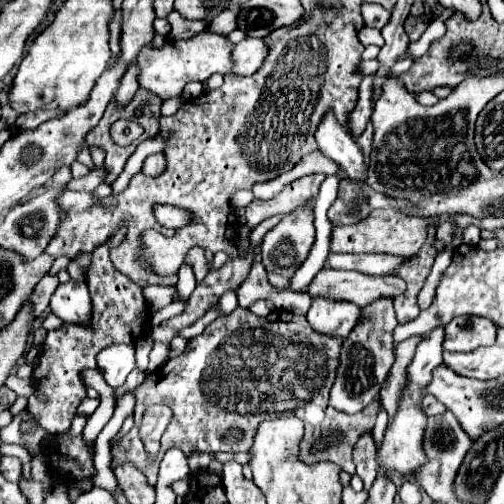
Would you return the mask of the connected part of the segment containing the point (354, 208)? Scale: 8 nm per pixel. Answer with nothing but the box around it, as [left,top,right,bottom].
[327,181,369,225]

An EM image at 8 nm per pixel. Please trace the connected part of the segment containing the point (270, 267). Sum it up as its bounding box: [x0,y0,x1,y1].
[261,203,315,275]

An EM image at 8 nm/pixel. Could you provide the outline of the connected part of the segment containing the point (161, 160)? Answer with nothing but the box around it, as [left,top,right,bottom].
[141,153,167,177]

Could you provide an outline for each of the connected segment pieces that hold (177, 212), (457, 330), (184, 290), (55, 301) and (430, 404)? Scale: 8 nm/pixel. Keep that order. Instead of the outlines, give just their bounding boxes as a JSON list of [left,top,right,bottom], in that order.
[[155,205,191,229],[443,317,495,353],[177,263,197,302],[51,281,91,323],[421,395,445,415]]

